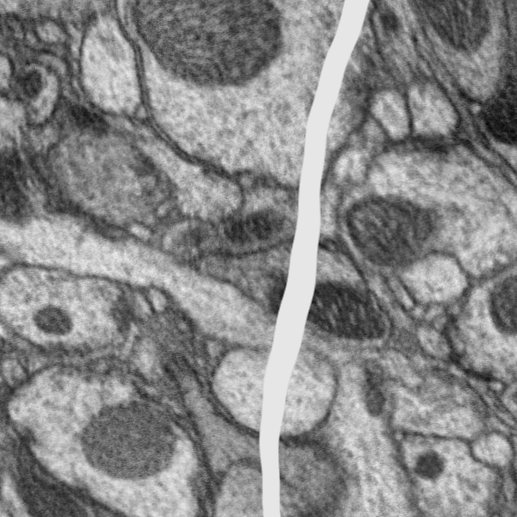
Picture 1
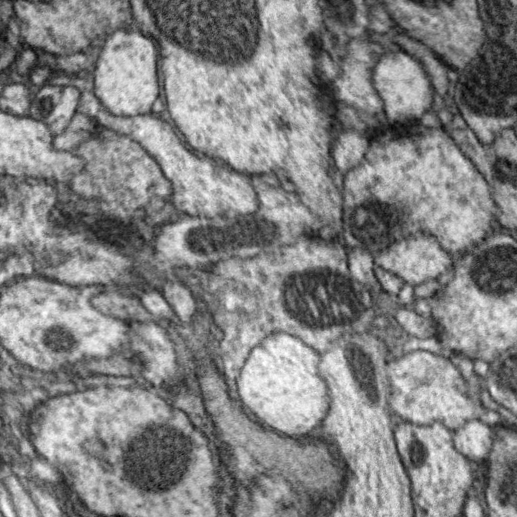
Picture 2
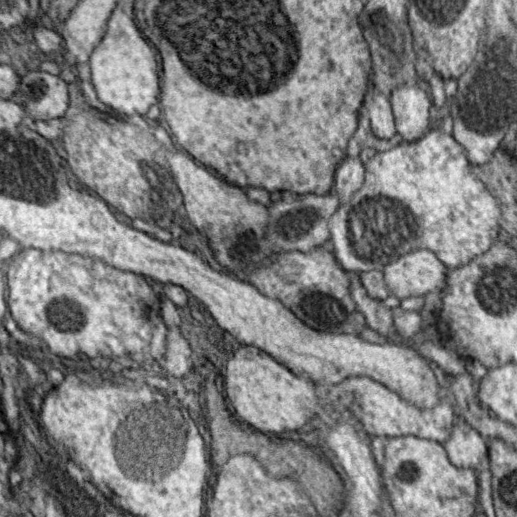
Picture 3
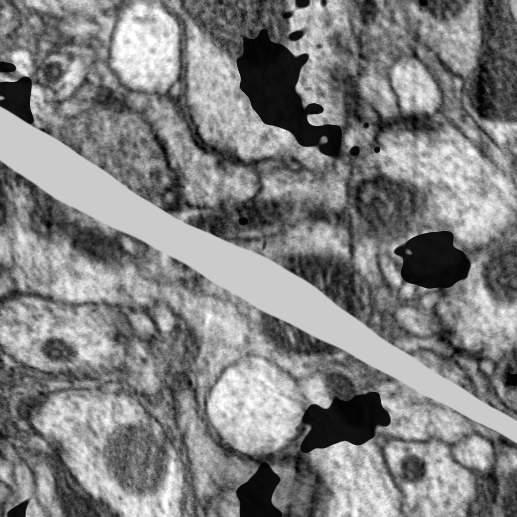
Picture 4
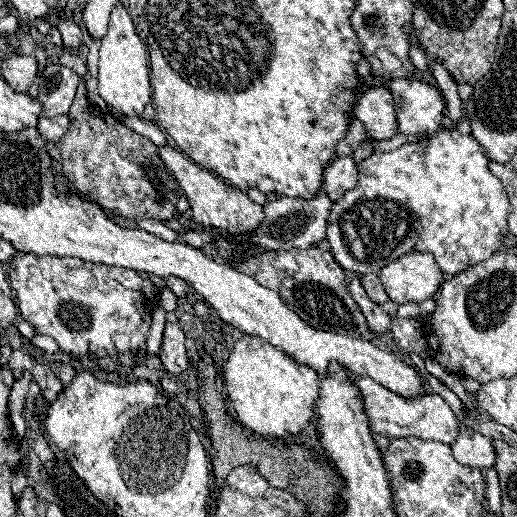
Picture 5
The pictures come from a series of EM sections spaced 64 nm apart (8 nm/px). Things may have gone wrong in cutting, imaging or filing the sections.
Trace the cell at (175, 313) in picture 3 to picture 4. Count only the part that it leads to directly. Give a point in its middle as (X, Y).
(146, 328)

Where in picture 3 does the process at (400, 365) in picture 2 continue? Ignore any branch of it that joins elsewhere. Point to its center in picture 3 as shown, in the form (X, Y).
(381, 415)

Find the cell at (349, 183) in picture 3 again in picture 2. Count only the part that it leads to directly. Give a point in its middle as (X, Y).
(350, 149)

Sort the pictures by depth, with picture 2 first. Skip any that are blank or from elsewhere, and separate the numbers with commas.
2, 4, 1, 5, 3

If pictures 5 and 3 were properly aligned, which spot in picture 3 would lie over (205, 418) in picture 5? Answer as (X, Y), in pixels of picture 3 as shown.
(204, 412)

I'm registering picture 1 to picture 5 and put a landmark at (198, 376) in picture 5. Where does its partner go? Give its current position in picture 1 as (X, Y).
(181, 384)

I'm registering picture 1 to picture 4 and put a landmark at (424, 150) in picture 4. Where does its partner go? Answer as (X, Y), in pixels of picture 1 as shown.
(432, 171)

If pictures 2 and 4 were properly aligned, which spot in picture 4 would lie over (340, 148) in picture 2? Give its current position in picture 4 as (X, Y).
(351, 130)

